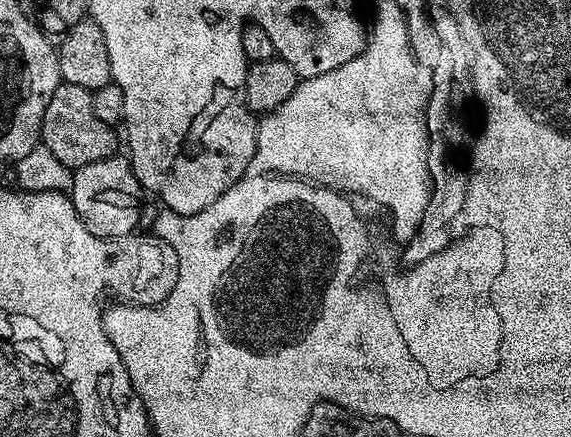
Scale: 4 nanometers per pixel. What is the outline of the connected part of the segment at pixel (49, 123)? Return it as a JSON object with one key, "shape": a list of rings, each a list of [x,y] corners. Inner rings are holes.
{"shape":[[[59,82],[56,92],[52,92],[52,100],[48,100],[48,108],[44,108],[40,142],[48,148],[48,152],[52,152],[52,156],[56,156],[56,160],[60,160],[60,164],[77,168],[92,164],[96,160],[115,157],[117,150],[114,149],[120,146],[120,138],[114,133],[92,109],[91,91],[76,84]]]}

